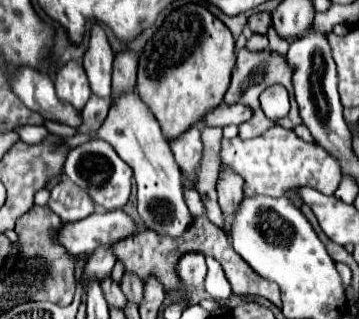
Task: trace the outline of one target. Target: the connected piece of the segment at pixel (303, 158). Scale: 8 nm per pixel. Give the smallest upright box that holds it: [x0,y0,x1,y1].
[220,127,340,205]

